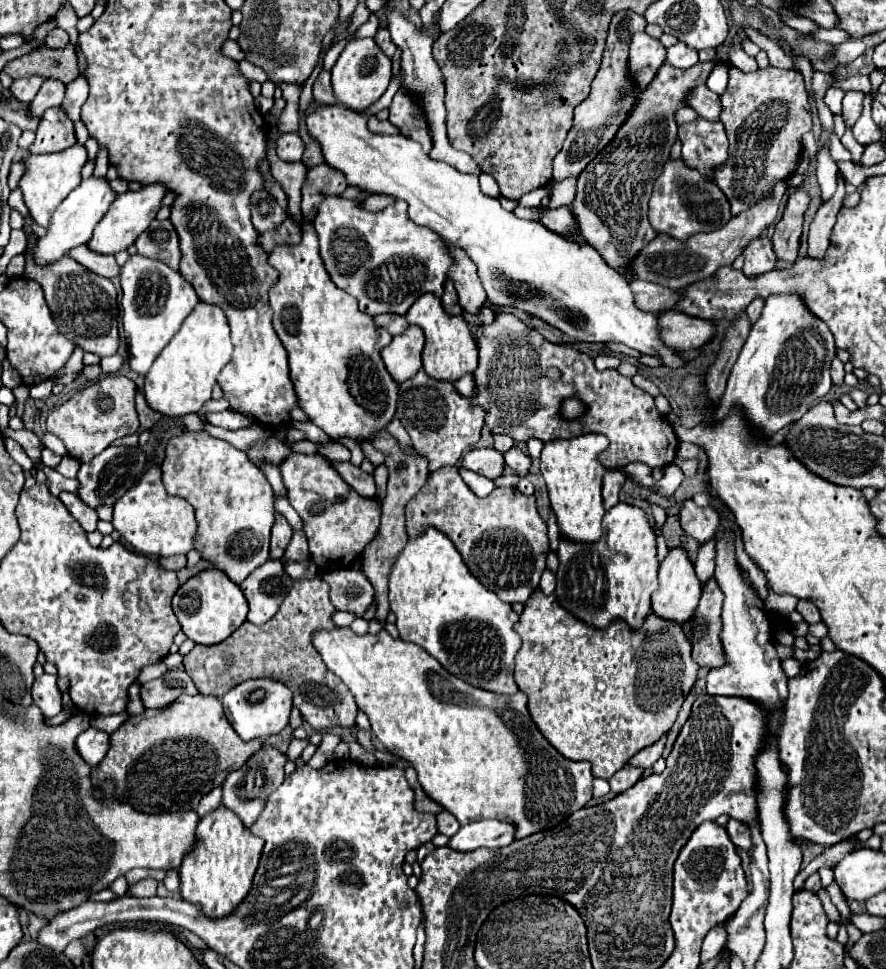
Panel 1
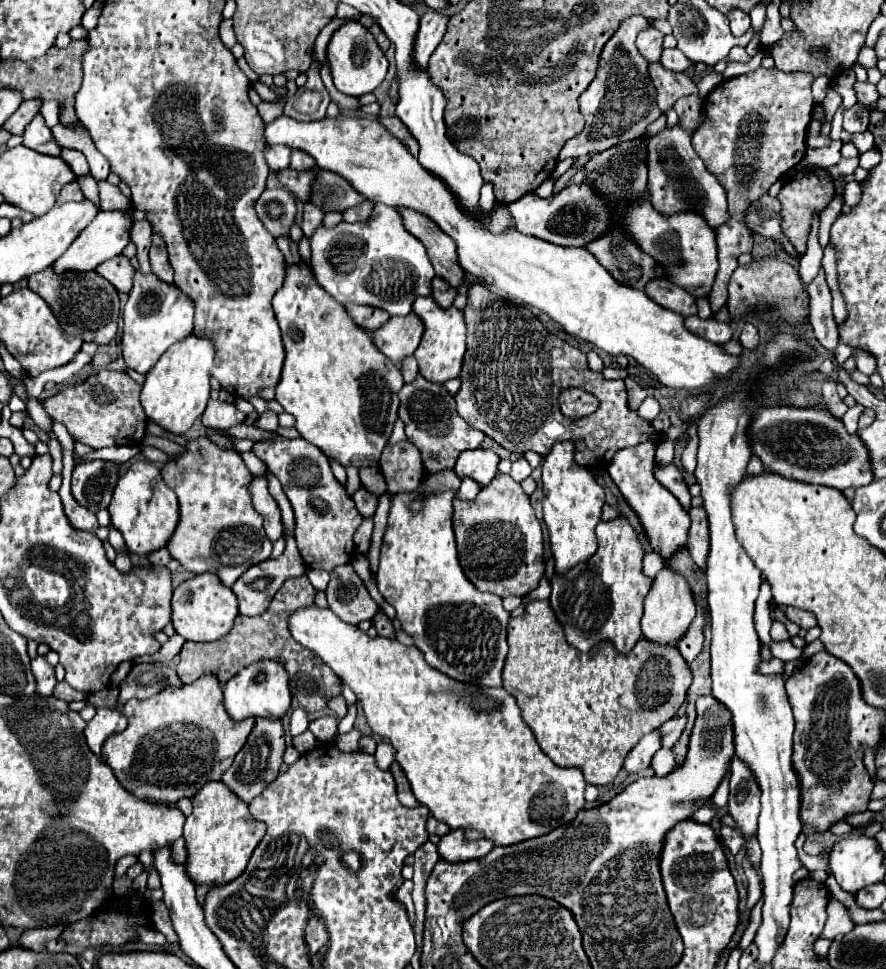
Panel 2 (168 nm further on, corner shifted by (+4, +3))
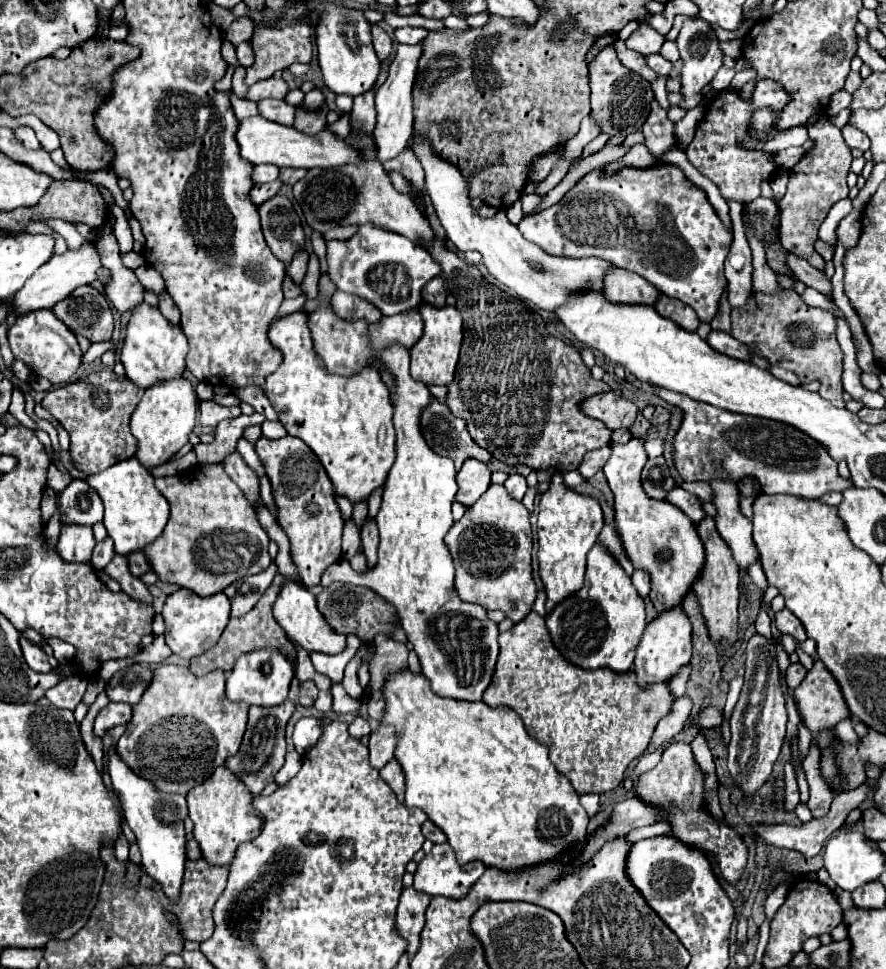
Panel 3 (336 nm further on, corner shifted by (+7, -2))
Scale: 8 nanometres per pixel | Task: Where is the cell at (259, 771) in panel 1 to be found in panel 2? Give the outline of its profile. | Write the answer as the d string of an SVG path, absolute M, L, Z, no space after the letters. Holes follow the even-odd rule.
M257 719L253 731L249 733L249 739L245 741L245 747L235 755L233 765L225 771L223 783L239 795L245 803L249 803L253 797L257 797L279 773L279 767L283 763L283 753L285 753L285 733L281 719Z

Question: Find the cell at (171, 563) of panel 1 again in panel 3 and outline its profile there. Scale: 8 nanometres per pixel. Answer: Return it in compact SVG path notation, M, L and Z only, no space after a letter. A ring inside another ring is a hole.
M134 552L134 556L128 556L128 560L130 560L130 572L134 572L134 576L142 576L152 570L144 552Z

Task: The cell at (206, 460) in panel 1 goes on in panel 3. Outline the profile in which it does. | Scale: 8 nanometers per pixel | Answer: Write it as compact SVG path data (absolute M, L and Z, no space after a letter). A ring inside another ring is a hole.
M222 464L196 472L200 474L156 478L156 488L170 502L170 520L162 536L144 552L162 582L186 586L198 596L212 596L234 580L264 572L272 562L268 554L270 538Z

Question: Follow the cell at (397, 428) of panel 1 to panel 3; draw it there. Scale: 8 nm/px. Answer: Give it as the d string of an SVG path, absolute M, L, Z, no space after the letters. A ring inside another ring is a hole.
M384 486L376 488L376 490L374 490L372 494L370 494L370 498L368 498L368 506L370 506L370 510L368 510L368 516L374 516L374 518L376 518L378 510L380 510L380 500L382 500L382 492L384 492Z

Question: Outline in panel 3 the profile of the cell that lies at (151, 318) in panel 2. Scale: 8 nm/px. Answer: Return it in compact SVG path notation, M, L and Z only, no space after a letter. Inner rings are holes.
M140 302L130 312L130 322L126 326L126 338L120 352L120 362L126 368L126 376L142 386L148 388L158 380L178 378L186 370L186 354L188 354L188 338L180 326L166 320L158 306L150 306Z

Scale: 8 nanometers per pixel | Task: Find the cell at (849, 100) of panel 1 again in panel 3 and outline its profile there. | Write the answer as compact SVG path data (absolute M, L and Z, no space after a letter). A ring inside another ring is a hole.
M852 124L842 126L842 136L844 136L844 140L846 140L846 144L848 144L850 148L860 148L862 152L870 148L870 140L868 140L868 136L866 136L862 130L854 128Z

